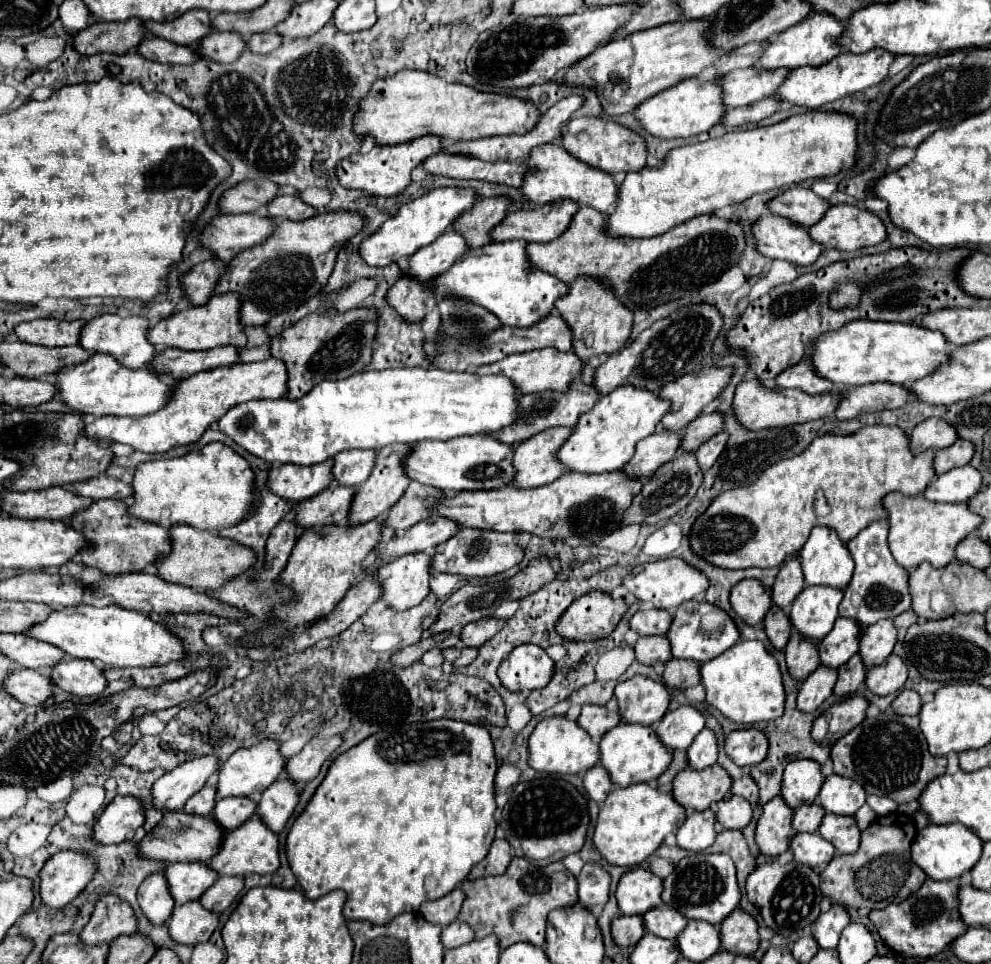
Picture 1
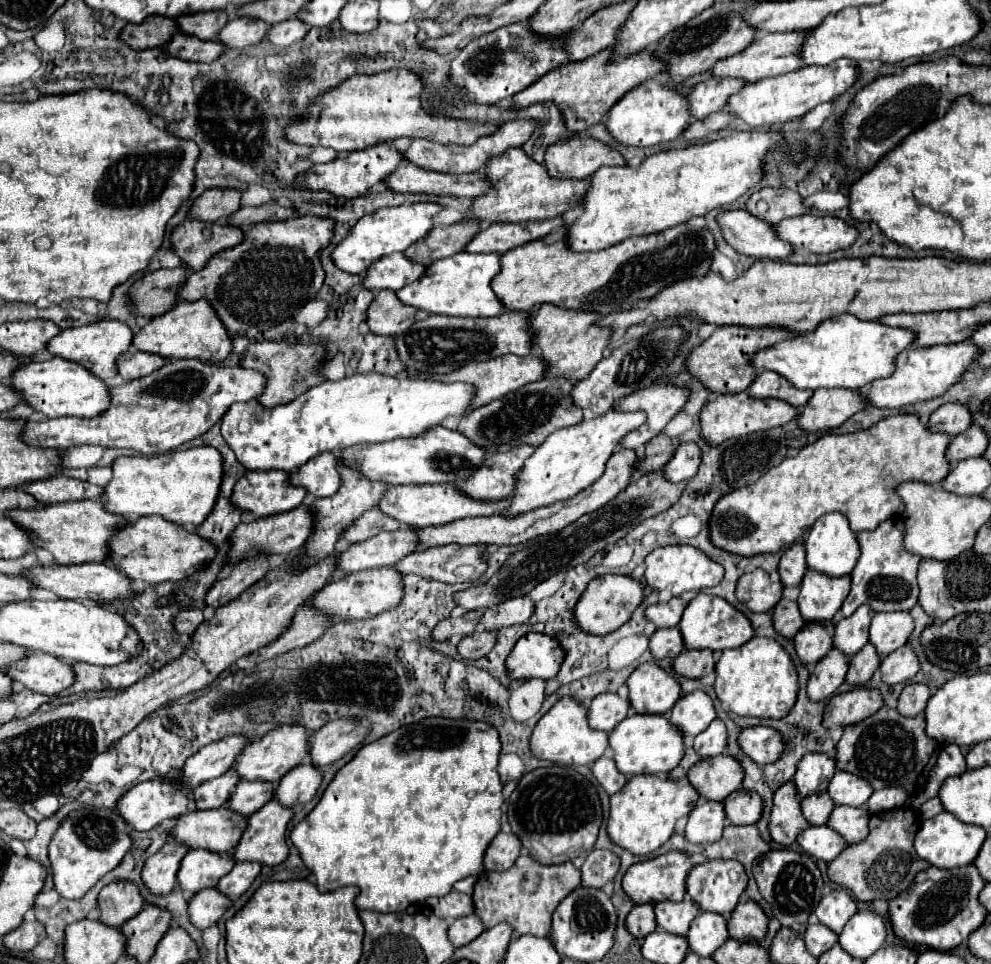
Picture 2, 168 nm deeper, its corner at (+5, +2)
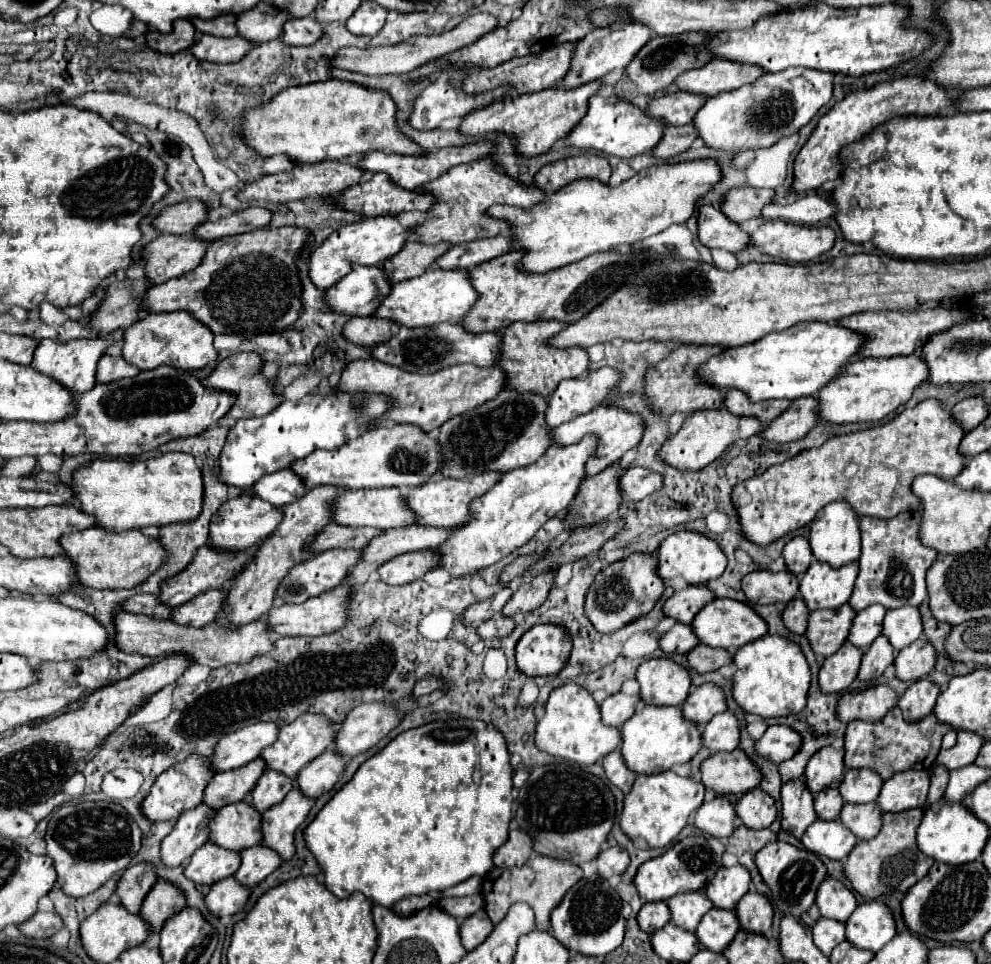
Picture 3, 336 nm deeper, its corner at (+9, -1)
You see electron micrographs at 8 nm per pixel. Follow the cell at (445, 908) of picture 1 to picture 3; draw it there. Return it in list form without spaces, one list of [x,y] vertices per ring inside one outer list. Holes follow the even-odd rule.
[[[480,894],[464,896],[464,898],[444,898],[440,902],[440,906],[444,912],[450,912],[450,916],[454,916],[454,918],[466,918],[466,916],[472,916],[474,912],[482,910],[484,900]]]

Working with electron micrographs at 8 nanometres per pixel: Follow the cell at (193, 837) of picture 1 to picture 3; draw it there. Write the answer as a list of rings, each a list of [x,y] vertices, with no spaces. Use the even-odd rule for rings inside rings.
[[[236,802],[230,806],[224,806],[214,812],[214,818],[208,822],[208,842],[222,846],[226,850],[244,850],[250,846],[260,844],[262,832],[260,832],[260,814],[246,802]]]

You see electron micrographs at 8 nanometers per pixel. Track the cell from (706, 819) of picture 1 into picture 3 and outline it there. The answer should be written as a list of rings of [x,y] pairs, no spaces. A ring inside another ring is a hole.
[[[716,796],[714,800],[704,802],[702,808],[698,808],[694,816],[694,828],[698,828],[700,832],[712,838],[726,838],[734,832],[732,826],[734,818],[736,812],[732,802],[724,796]]]

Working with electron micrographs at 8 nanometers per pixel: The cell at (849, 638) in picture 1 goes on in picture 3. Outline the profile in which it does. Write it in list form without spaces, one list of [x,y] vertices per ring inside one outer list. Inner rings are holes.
[[[872,604],[870,608],[864,608],[862,612],[858,612],[852,622],[848,642],[852,642],[856,648],[866,650],[870,642],[874,642],[874,638],[880,634],[884,614],[886,614],[886,608],[882,608],[880,604]]]

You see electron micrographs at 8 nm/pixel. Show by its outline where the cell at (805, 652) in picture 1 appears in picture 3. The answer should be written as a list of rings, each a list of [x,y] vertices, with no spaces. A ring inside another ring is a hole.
[[[844,604],[838,610],[816,610],[808,618],[806,638],[818,658],[832,656],[848,638],[856,612]]]

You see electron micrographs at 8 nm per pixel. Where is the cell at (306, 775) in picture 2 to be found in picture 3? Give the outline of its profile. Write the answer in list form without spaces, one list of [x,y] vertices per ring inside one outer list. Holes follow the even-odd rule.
[[[328,748],[298,772],[298,786],[302,788],[302,792],[306,792],[306,796],[318,798],[320,794],[334,788],[340,774],[344,772],[344,766],[346,762],[342,760],[342,756]]]

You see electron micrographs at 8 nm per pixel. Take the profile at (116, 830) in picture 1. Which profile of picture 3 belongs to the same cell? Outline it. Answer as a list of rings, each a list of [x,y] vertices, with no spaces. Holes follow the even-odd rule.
[[[188,756],[184,762],[178,762],[170,770],[166,770],[164,774],[160,774],[156,778],[156,782],[152,784],[146,800],[142,800],[142,804],[140,804],[142,816],[148,818],[150,822],[168,822],[168,820],[172,822],[182,812],[196,808],[202,802],[202,792],[204,792],[208,780],[212,778],[212,772],[206,762],[208,762],[208,758]]]

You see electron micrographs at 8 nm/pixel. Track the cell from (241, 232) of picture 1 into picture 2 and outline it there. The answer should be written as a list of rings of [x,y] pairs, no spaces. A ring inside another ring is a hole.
[[[184,219],[170,235],[172,251],[190,271],[202,269],[214,253],[230,249],[238,245],[238,241],[242,241],[242,229],[228,223],[222,225],[220,221],[202,223]]]

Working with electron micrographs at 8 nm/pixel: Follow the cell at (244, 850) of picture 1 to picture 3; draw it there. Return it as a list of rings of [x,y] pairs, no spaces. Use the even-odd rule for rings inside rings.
[[[294,788],[278,806],[268,808],[262,814],[262,846],[278,852],[282,860],[294,856],[294,832],[308,816],[314,800]]]

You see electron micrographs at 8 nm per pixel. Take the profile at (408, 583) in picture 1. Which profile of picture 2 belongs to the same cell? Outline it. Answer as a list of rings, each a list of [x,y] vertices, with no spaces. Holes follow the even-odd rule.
[[[390,567],[390,569],[366,569],[362,573],[350,573],[342,577],[340,581],[324,585],[306,605],[312,605],[320,613],[328,617],[340,617],[340,619],[366,619],[374,617],[386,609],[392,609],[402,599],[402,575]]]

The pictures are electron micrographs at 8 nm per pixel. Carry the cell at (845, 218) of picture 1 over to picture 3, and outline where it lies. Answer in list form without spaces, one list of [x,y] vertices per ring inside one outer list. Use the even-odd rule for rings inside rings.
[[[766,220],[760,224],[760,228],[752,234],[752,244],[760,246],[766,254],[780,256],[792,262],[810,262],[818,256],[826,254],[836,242],[836,232],[832,228],[814,228],[814,226],[800,226],[786,220]]]

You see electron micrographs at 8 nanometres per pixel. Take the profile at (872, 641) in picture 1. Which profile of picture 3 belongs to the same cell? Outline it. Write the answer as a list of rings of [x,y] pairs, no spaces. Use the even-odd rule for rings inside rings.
[[[902,606],[898,610],[890,610],[882,622],[882,636],[886,636],[896,652],[912,644],[922,634],[922,618],[918,608]]]

